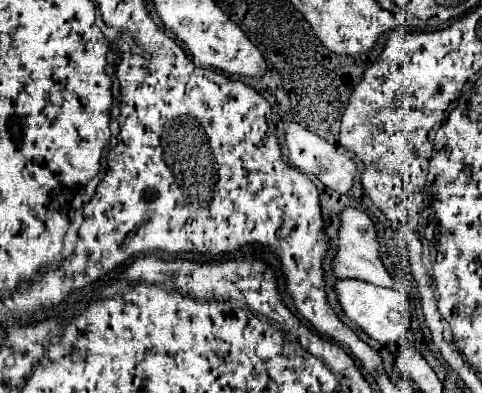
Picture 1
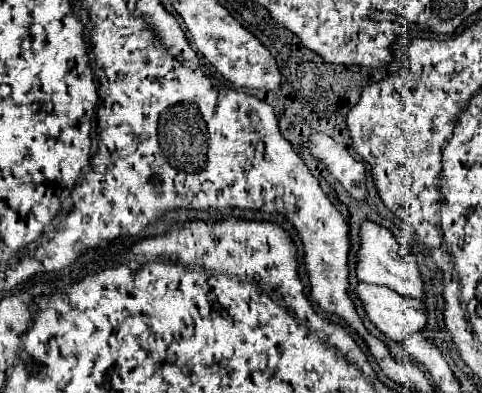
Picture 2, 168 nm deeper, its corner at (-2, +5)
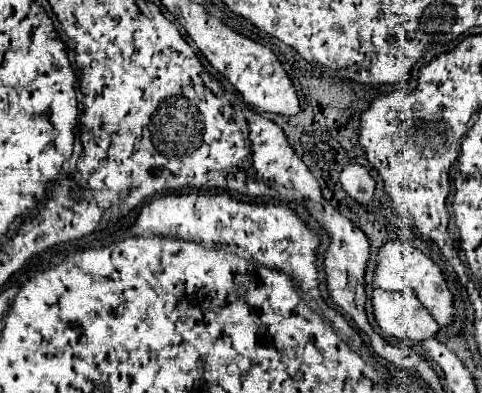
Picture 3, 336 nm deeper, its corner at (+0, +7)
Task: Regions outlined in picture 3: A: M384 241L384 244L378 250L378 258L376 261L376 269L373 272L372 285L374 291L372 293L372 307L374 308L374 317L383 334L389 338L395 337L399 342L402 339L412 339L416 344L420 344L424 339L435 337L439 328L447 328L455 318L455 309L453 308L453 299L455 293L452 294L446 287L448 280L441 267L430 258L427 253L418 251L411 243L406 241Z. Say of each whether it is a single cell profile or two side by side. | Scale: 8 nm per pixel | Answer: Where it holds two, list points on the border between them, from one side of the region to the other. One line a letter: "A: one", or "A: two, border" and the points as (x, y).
A: two, border (374, 288), (379, 287), (385, 290), (402, 291), (409, 287), (439, 327)

